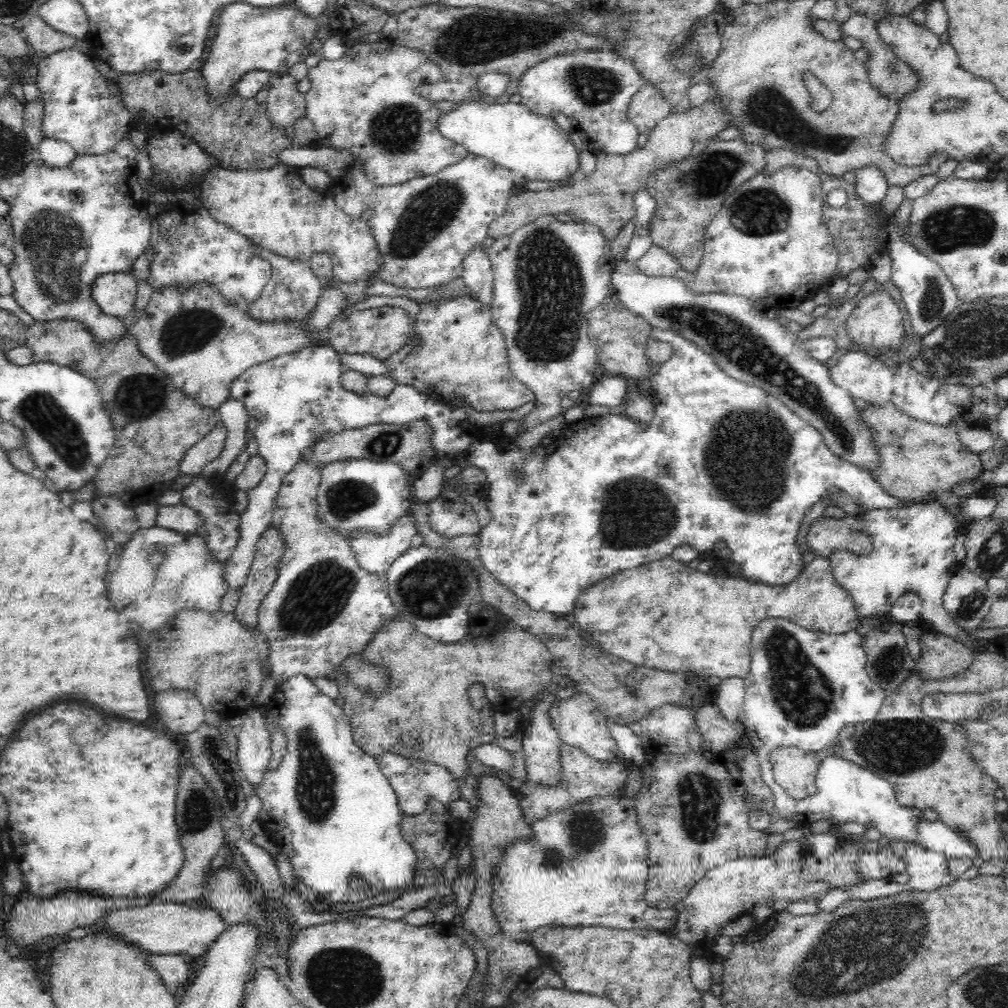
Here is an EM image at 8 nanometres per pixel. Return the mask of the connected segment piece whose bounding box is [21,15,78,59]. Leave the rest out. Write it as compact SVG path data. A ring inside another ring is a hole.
M40 15L24 23L21 33L32 48L32 53L43 59L61 50L75 47L78 40L75 36L54 30Z

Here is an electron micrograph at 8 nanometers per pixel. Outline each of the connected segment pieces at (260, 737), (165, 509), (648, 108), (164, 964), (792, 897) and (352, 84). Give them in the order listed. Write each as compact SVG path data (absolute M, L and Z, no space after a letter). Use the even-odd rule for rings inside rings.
M255 708L240 715L241 724L237 730L237 757L250 784L257 786L269 770L272 756L271 730L267 727L265 716Z
M183 503L176 506L159 505L157 524L182 534L194 535L203 524L203 519Z
M644 82L642 88L631 98L626 116L636 125L638 134L650 134L656 123L671 114L669 102L655 85Z
M149 955L147 962L161 976L163 983L172 993L178 988L188 988L192 982L192 972L188 970L196 970L192 968L194 964L190 964L188 968L190 960L184 960L181 955Z
M838 840L834 854L828 858L814 858L806 851L792 860L773 856L724 860L711 868L686 895L672 935L686 943L693 956L712 963L711 946L720 928L739 916L750 915L756 906L781 908L790 902L813 902L831 890L851 889L866 882L859 874L858 858L868 851L854 841Z
M353 42L346 49L344 56L338 60L326 60L320 58L317 65L308 70L307 78L310 80L311 86L305 96L305 116L310 118L314 122L315 130L318 133L319 141L324 146L328 145L338 151L350 151L353 155L354 162L362 163L367 179L377 187L387 187L395 184L405 183L407 180L416 179L418 176L434 175L436 172L440 172L442 168L450 166L450 164L456 164L458 160L462 160L469 151L461 144L448 140L442 136L438 123L442 113L440 110L429 101L426 97L421 97L414 91L417 87L424 86L427 82L434 83L440 80L441 70L436 63L430 62L425 57L425 53L420 52L418 49L408 48L402 45L390 44L386 47L386 42L377 43L356 43Z

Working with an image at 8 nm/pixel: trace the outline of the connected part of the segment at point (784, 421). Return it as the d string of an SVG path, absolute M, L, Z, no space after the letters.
M651 329L651 337L656 341L670 344L673 353L662 366L655 368L648 383L652 391L655 413L647 430L635 427L630 419L615 411L598 417L584 416L578 421L566 425L562 428L561 434L556 437L557 446L552 454L546 454L542 444L531 449L530 452L518 451L518 448L501 452L497 450L497 445L488 439L476 439L469 446L468 460L470 460L471 466L476 466L486 473L486 491L483 498L490 512L490 521L484 528L481 528L478 534L480 537L479 559L486 570L498 579L502 586L506 587L506 590L526 602L532 610L569 617L575 609L577 598L582 596L582 593L586 592L587 588L595 582L604 580L614 573L668 557L676 547L688 546L695 548L700 553L709 552L716 540L726 542L731 552L731 561L736 566L740 566L739 577L754 583L774 586L790 584L800 576L804 562L808 557L807 554L800 554L795 542L796 534L802 524L802 516L808 508L821 500L826 491L832 488L840 489L849 494L856 504L867 508L868 511L907 506L906 502L884 492L872 474L862 471L857 465L848 463L830 452L821 432L802 420L802 417L792 412L781 400L770 396L762 388L731 378L716 364L713 356L706 354L696 344L671 330Z

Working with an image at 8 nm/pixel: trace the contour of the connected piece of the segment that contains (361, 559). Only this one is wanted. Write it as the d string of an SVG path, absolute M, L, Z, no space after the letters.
M411 508L400 516L388 532L376 534L370 530L356 530L347 537L360 568L384 575L392 560L396 560L407 548L418 532Z

